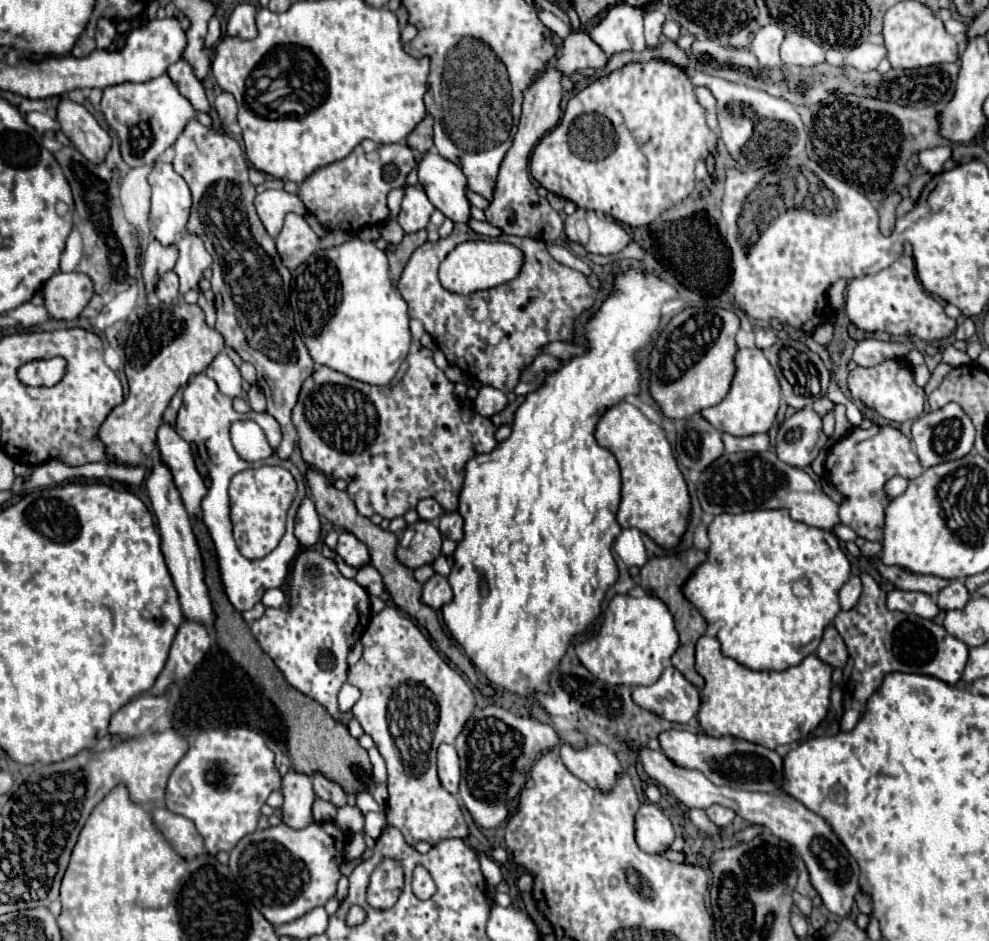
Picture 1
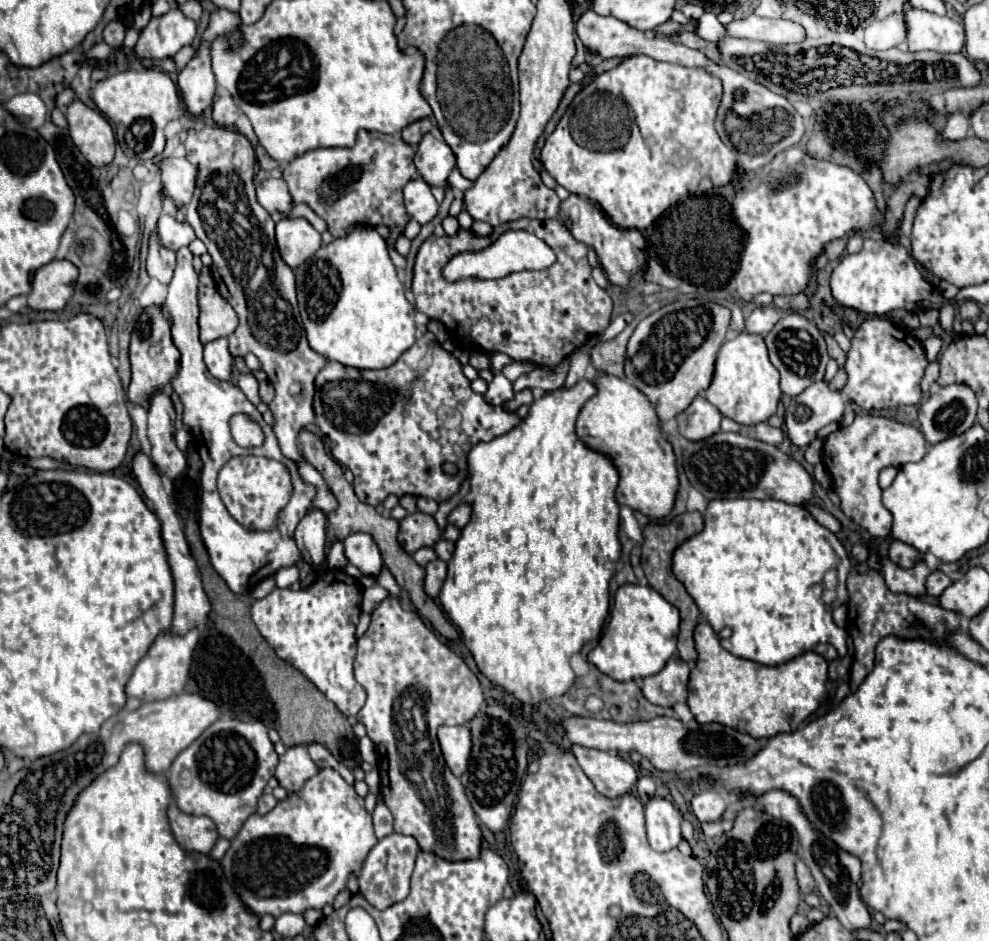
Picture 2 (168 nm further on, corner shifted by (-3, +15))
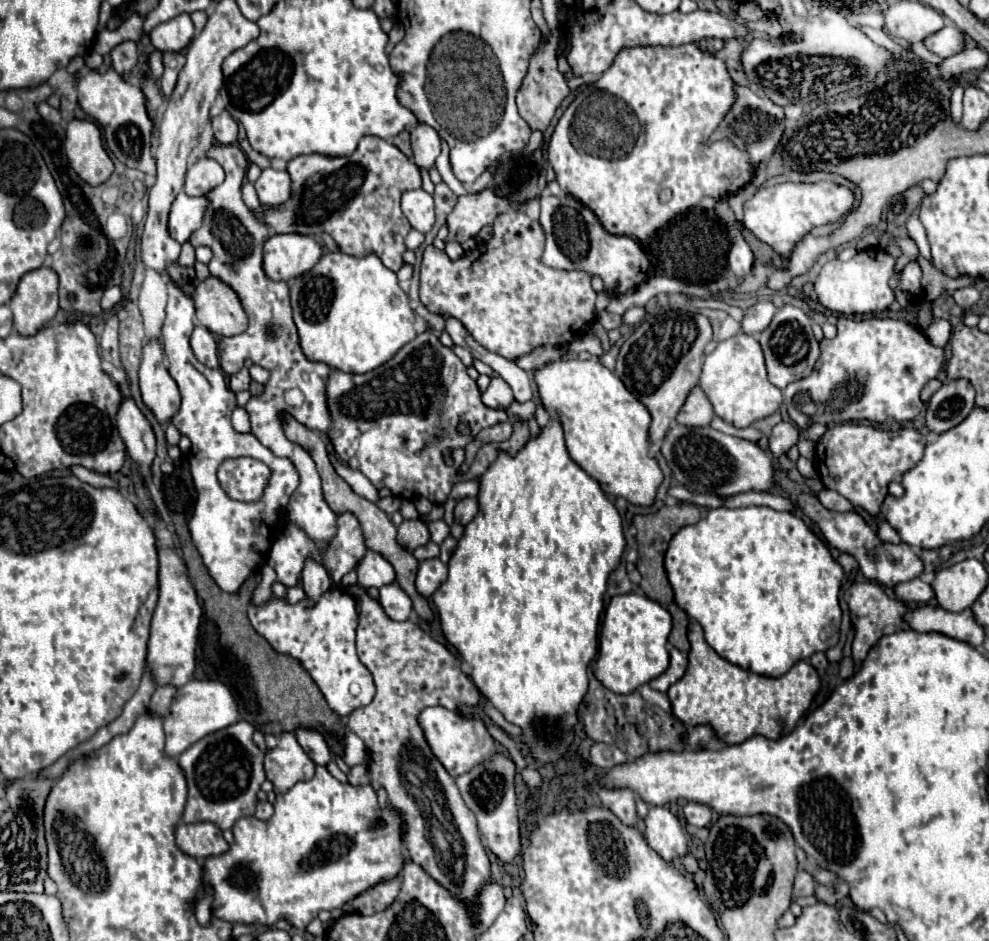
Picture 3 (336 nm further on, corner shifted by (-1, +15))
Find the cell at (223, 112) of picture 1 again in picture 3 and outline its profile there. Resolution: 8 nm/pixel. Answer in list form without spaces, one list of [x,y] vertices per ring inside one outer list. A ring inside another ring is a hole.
[[[222,112],[212,120],[212,130],[218,144],[228,146],[228,144],[236,144],[238,140],[238,124],[232,116],[228,116],[228,112]]]

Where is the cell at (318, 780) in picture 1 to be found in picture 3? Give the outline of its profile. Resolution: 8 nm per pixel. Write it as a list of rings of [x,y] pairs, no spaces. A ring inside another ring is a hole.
[[[296,728],[294,730],[294,736],[296,736],[298,744],[304,748],[304,752],[314,760],[314,764],[326,766],[332,760],[332,754],[328,750],[328,744],[326,744],[324,736],[318,730]]]

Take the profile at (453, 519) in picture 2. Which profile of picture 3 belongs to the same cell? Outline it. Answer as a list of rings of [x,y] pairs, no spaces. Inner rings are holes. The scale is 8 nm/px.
[[[464,498],[456,504],[454,508],[454,520],[460,522],[462,526],[466,526],[478,512],[478,500],[476,498]]]

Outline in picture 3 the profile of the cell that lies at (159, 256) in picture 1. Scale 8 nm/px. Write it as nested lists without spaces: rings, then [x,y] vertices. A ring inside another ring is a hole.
[[[180,192],[172,204],[172,210],[170,210],[170,220],[168,220],[170,236],[174,240],[178,240],[180,244],[188,242],[190,234],[196,228],[200,228],[208,204],[210,202],[206,196],[192,198],[186,192]]]

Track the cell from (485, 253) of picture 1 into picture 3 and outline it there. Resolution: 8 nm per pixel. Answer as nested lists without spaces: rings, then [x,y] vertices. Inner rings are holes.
[[[544,194],[540,198],[538,222],[546,234],[546,250],[542,256],[542,262],[546,266],[558,270],[582,270],[592,276],[600,276],[604,282],[604,292],[612,296],[622,296],[648,280],[650,262],[642,252],[640,244],[628,236],[608,234],[596,214],[584,204],[580,204],[574,196]]]

